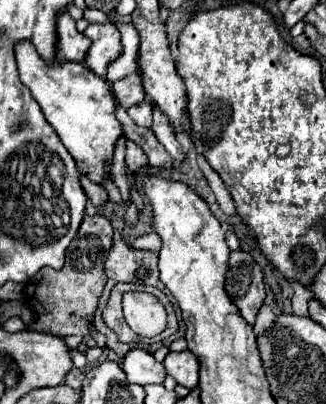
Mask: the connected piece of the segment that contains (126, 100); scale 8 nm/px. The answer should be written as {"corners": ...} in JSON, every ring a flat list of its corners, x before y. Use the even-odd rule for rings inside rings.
{"corners":[[134,72,134,74,128,74,122,80,116,80,112,84,112,94,118,100,118,104,124,106,124,108,130,108,136,102,142,102,146,98,146,94,142,90,142,78,140,78,140,74]]}

